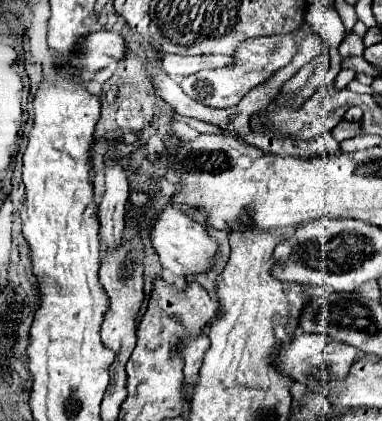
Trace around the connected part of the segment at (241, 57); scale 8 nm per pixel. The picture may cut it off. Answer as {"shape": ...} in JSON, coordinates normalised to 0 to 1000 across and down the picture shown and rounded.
{"shape":[[[754,78],[754,83],[696,83],[696,88],[660,88],[644,93],[623,121],[613,126],[613,159],[586,159],[586,164],[560,164],[560,169],[518,169],[503,173],[492,183],[476,188],[471,211],[503,230],[508,240],[539,249],[539,254],[560,254],[560,259],[581,259],[581,254],[613,254],[634,240],[634,230],[665,211],[670,202],[681,202],[686,192],[707,188],[712,173],[723,173],[733,159],[754,154],[770,131],[780,126],[780,93],[775,78]]]}

